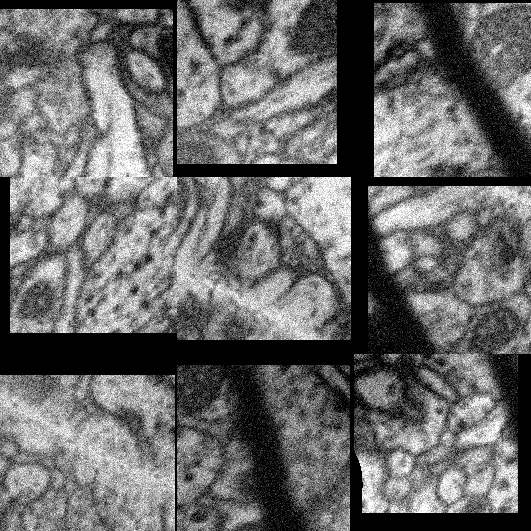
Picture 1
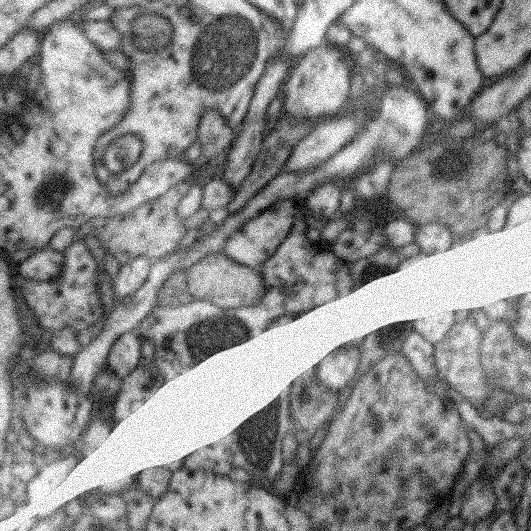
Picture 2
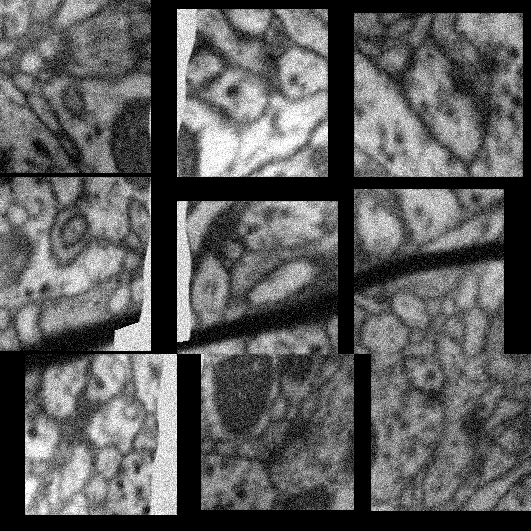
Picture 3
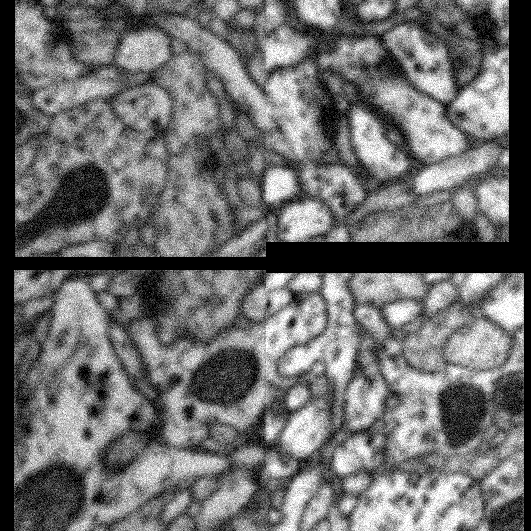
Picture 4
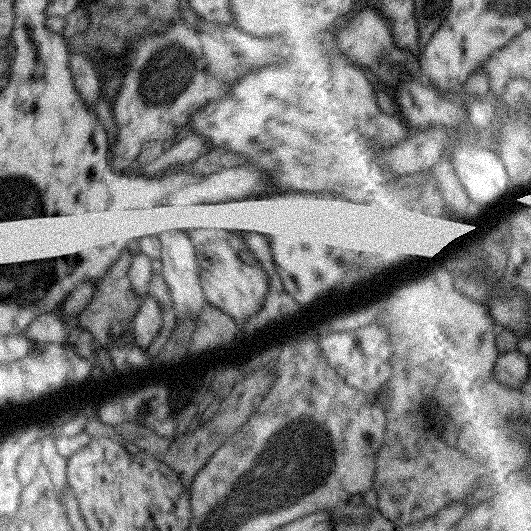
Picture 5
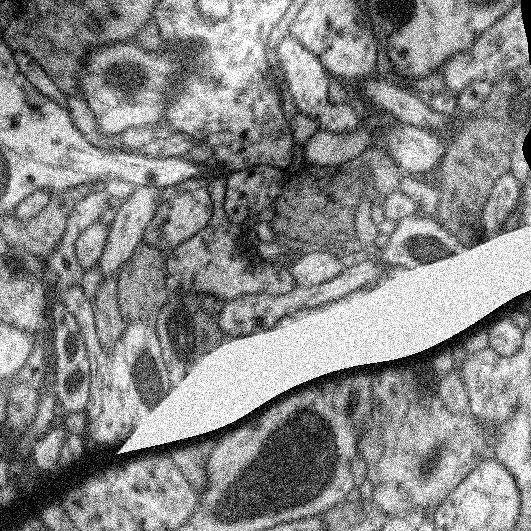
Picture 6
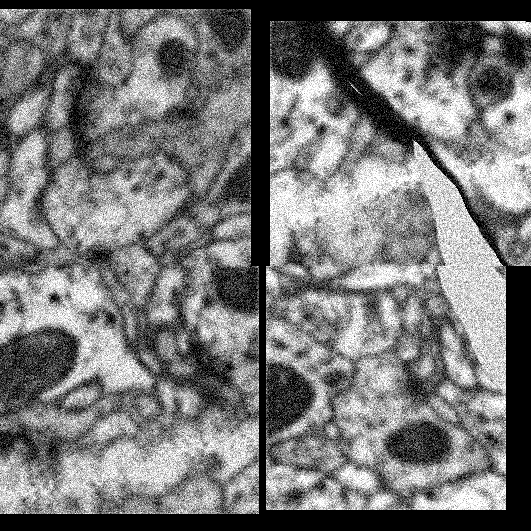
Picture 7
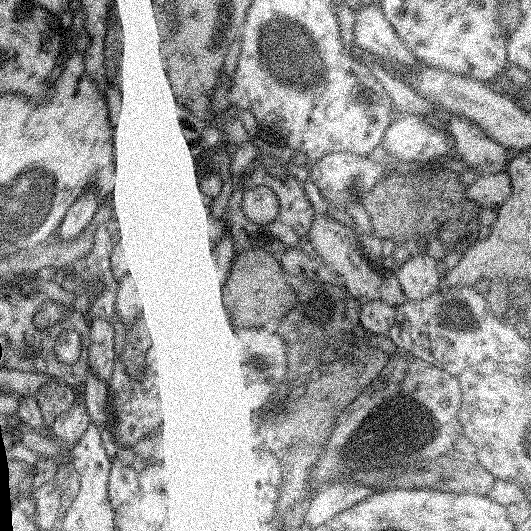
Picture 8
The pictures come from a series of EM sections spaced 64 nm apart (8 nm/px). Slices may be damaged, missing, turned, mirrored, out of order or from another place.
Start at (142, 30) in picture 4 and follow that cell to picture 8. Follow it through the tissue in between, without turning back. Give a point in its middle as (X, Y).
(418, 277)

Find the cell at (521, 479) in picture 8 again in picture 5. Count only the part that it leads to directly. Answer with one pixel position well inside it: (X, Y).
(417, 472)

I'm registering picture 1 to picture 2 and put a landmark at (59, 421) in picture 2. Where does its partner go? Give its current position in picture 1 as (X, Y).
(34, 195)

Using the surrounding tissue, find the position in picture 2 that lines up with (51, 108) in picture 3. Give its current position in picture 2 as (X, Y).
(118, 36)

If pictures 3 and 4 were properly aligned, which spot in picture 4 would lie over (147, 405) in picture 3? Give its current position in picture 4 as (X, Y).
(399, 432)

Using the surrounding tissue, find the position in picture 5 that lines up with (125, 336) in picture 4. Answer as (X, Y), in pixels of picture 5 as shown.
(77, 50)

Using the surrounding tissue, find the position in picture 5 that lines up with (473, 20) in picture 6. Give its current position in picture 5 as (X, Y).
(506, 16)

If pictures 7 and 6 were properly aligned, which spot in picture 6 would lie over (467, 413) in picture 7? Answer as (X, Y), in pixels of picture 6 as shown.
(476, 389)

